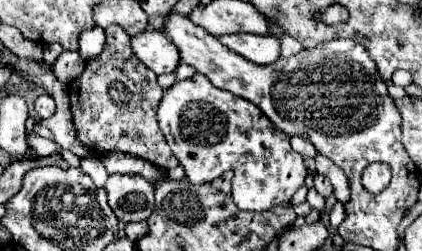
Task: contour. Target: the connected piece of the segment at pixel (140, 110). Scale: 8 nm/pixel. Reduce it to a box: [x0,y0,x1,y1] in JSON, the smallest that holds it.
[69,24,179,170]

